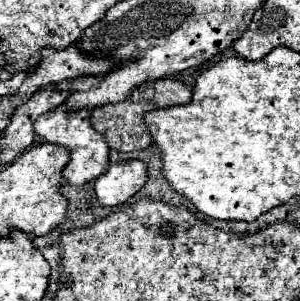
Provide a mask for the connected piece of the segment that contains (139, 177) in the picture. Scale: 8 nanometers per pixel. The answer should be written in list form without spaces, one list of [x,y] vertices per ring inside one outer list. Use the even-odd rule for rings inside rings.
[[[142,161],[112,163],[102,177],[94,181],[100,205],[114,207],[128,201],[146,183],[146,165]]]

